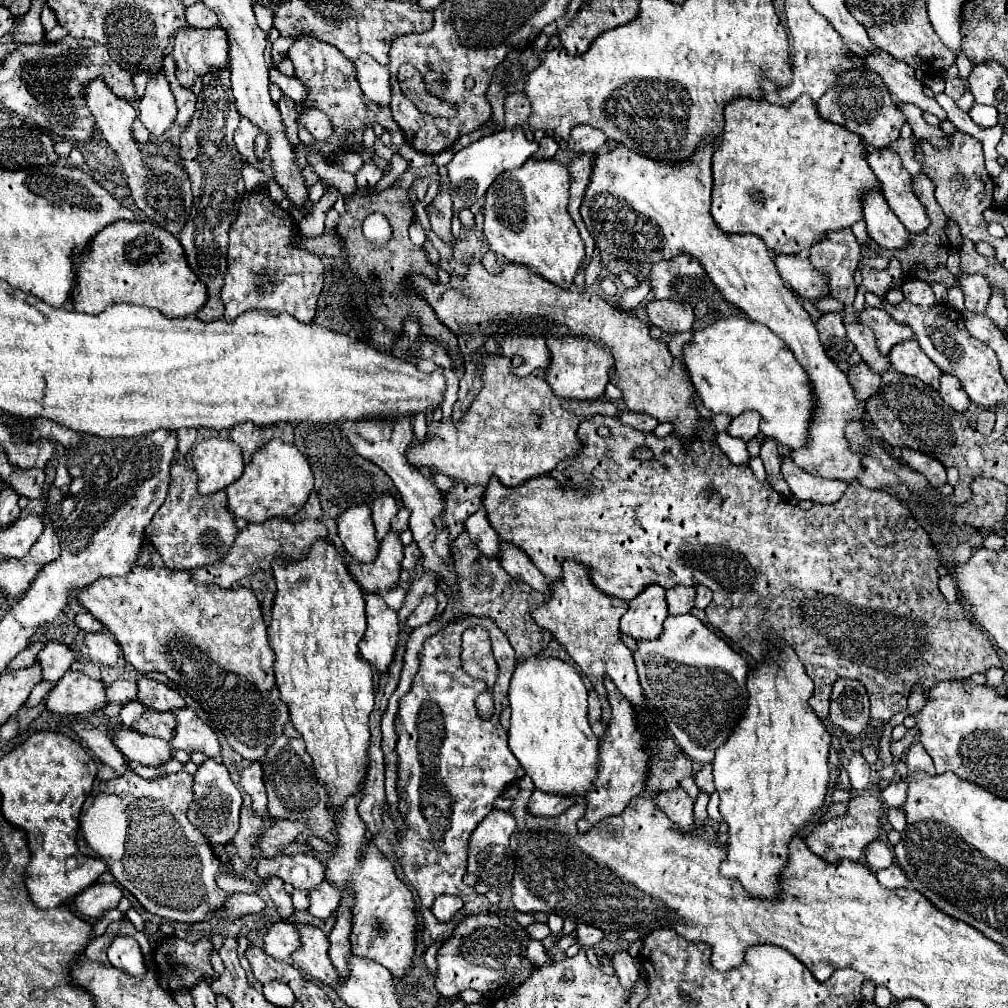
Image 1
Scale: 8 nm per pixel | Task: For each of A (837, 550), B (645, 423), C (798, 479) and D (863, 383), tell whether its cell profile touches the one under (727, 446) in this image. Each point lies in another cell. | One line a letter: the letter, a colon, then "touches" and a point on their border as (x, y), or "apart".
A: touches (727, 456)
B: apart
C: apart
D: apart

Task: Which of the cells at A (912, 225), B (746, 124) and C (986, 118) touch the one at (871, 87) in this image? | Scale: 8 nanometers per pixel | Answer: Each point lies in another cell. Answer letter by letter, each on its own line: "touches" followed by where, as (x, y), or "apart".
A: touches (879, 148)
B: touches (840, 125)
C: apart

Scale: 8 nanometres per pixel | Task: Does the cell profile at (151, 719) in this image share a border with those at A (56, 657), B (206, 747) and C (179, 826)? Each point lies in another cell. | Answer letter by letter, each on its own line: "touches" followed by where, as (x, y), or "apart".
A: apart
B: touches (175, 725)
C: apart

